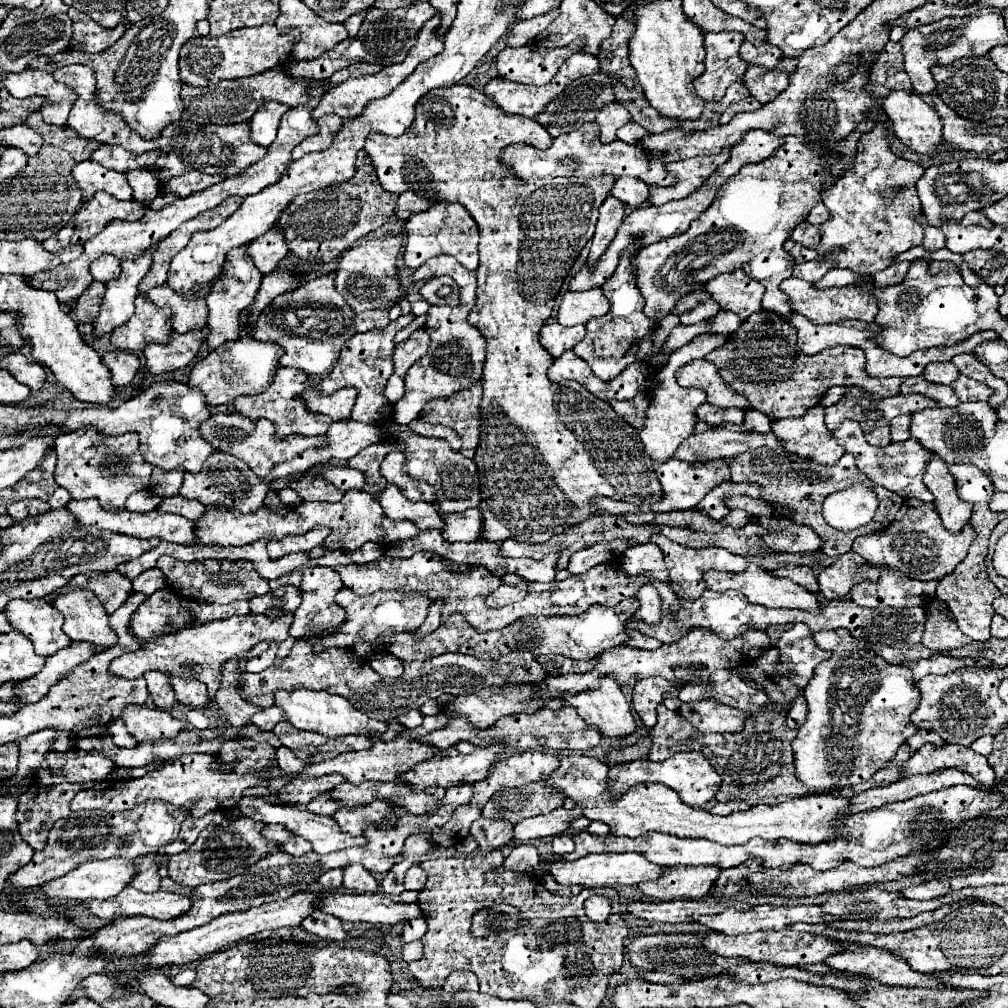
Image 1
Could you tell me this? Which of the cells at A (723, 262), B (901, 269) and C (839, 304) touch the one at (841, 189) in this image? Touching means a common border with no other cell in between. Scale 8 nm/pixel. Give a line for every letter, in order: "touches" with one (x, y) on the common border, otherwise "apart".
A: touches (852, 164)
B: touches (882, 269)
C: touches (802, 279)

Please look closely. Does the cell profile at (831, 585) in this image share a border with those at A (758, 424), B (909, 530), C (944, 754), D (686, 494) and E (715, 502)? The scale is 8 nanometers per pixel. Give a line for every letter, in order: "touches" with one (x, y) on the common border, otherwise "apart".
A: apart
B: touches (864, 558)
C: apart
D: apart
E: apart

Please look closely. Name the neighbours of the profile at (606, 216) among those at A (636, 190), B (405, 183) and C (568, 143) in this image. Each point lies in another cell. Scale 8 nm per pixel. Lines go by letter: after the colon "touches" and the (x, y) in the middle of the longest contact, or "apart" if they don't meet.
A: touches (618, 199)
B: touches (597, 216)
C: apart

